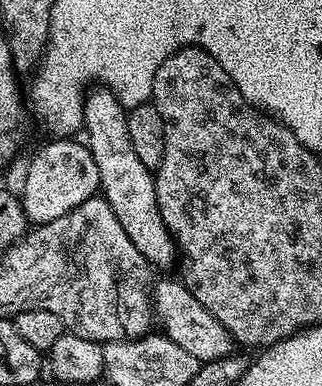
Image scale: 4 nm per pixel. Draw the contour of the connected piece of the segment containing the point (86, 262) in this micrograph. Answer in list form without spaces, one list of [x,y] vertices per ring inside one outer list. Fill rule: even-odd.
[[[95,196],[72,210],[82,226],[82,238],[74,238],[78,246],[78,274],[82,274],[82,310],[78,320],[70,322],[67,333],[98,345],[119,342],[122,334],[140,338],[151,331],[154,324],[152,291],[154,272],[145,256],[128,239],[123,225],[116,219],[105,198]],[[122,326],[122,330],[114,330]]]

